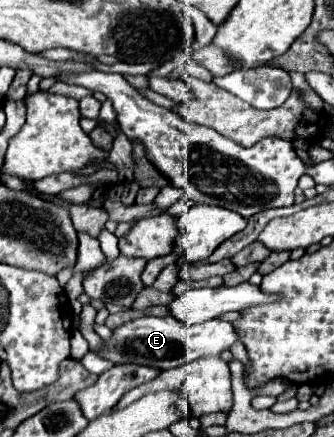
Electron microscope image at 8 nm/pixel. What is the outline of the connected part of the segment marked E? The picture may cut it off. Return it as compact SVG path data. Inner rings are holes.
M143 316L131 322L125 322L123 326L113 330L113 336L105 340L105 350L99 352L99 356L111 360L113 364L123 364L123 362L135 362L159 370L169 370L183 366L187 362L193 362L197 358L207 358L207 356L221 356L221 352L231 350L235 342L239 342L241 336L237 336L237 328L233 322L215 318L203 324L193 324L185 326L183 322L177 322L173 316L157 318L157 316Z

